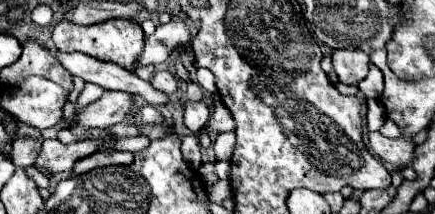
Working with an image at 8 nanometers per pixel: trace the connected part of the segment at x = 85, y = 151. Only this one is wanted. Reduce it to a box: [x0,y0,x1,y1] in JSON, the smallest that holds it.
[34,139,100,175]

